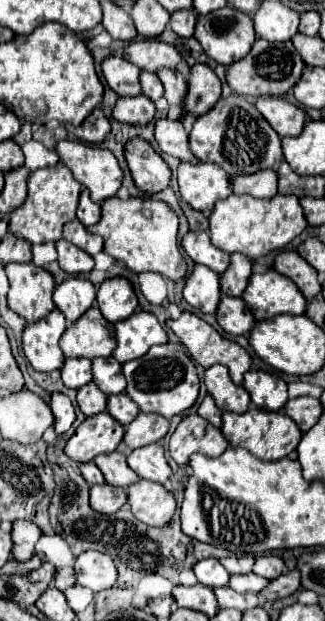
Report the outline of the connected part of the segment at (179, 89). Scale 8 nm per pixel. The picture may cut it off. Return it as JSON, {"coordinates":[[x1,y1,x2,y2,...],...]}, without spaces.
{"coordinates":[[160,68,156,74,158,74,160,82,164,84,164,96,166,96,166,100,170,104,180,106,184,94,186,94,186,78,180,72,170,70,170,68]]}

